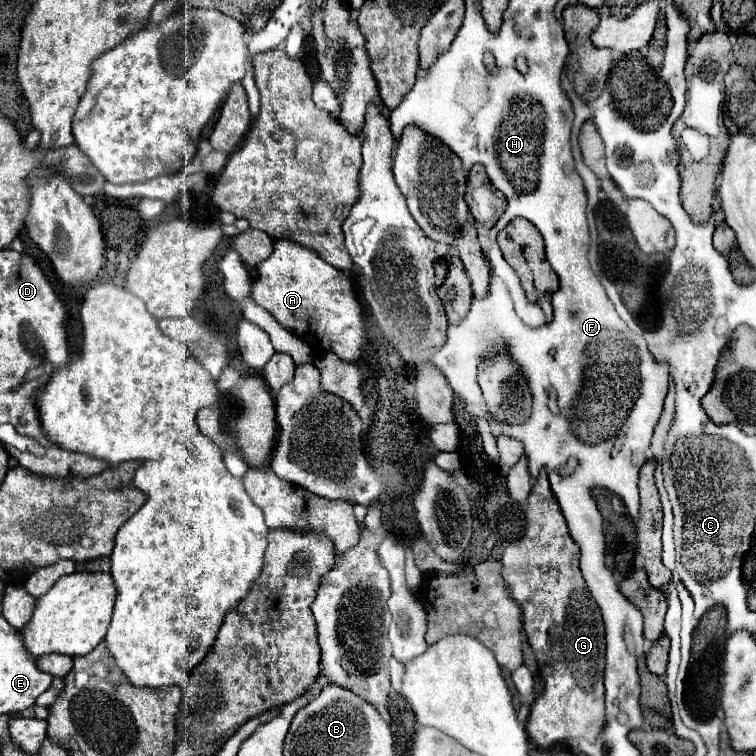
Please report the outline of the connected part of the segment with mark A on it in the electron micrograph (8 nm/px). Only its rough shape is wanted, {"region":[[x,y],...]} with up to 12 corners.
{"region":[[276,240],[250,298],[316,356],[356,364],[366,316],[350,278]]}

